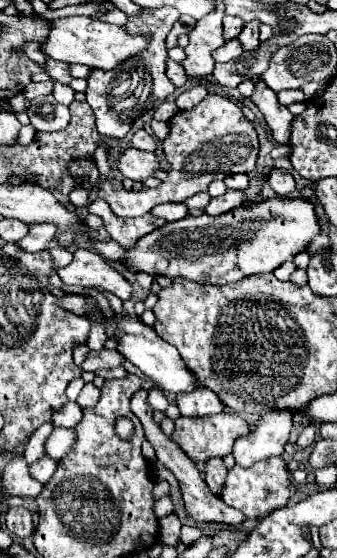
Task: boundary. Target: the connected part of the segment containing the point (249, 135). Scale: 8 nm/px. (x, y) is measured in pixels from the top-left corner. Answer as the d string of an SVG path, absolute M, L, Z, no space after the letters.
M207 94L203 102L199 102L195 108L191 110L181 110L177 112L171 120L169 120L169 138L163 142L163 154L171 166L169 176L157 186L157 188L147 188L143 186L141 190L135 188L125 188L121 182L117 180L101 180L97 184L97 196L101 200L105 200L111 210L121 216L121 218L131 218L131 216L143 216L147 212L151 212L151 208L155 208L157 204L165 204L165 202L185 202L189 196L207 190L207 186L213 180L223 180L227 174L235 174L235 172L251 172L255 168L257 162L257 152L259 152L259 144L257 144L257 132L253 128L253 124L243 116L241 106L237 106L235 102L231 102L229 98L218 94Z

